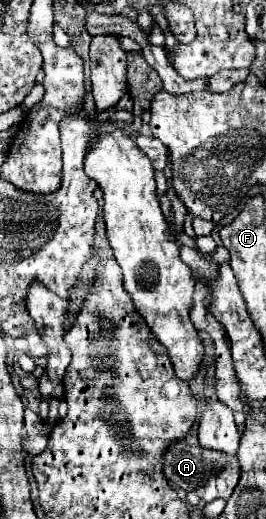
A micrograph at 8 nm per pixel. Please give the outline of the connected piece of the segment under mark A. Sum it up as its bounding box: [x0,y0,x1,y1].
[164,439,240,503]

